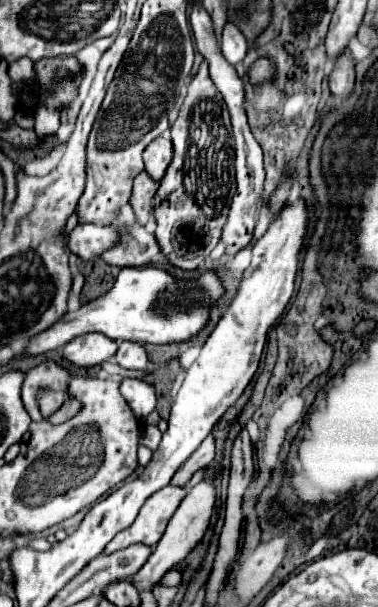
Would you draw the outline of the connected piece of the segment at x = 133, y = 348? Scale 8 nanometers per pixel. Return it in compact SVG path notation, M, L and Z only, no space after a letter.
M122 341L116 353L116 359L124 369L140 369L140 371L148 369L148 353L140 343Z

